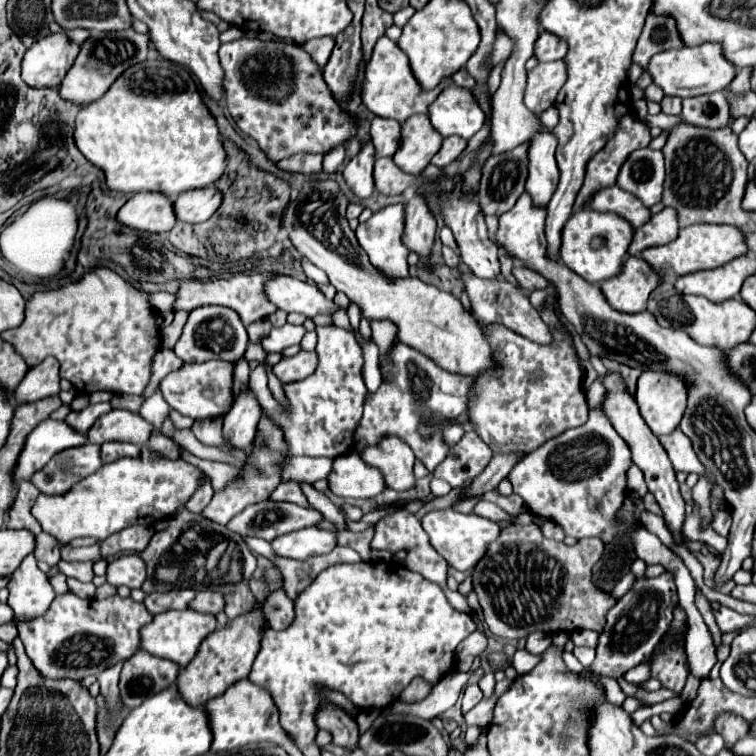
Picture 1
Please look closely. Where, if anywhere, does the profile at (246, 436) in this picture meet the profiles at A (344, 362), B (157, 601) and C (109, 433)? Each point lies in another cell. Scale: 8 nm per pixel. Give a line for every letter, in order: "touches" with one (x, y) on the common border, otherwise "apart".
A: touches (256, 396)
B: apart
C: apart

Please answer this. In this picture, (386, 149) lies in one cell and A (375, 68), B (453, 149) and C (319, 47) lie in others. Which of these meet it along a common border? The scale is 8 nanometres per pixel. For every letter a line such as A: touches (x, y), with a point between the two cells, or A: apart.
A: touches (389, 118)
B: apart
C: apart

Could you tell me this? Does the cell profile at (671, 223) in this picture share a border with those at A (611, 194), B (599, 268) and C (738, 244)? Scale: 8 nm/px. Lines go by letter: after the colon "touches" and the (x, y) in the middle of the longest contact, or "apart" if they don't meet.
A: touches (645, 223)
B: touches (631, 241)
C: touches (662, 244)

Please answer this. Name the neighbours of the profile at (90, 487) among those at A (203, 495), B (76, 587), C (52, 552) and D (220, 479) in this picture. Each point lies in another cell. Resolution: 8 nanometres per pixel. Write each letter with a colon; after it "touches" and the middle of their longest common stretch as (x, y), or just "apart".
A: touches (197, 489)
B: apart
C: touches (53, 536)
D: touches (197, 467)

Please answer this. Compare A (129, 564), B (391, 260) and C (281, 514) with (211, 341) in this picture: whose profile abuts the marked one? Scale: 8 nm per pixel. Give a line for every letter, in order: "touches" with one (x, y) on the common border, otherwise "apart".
A: apart
B: apart
C: apart

